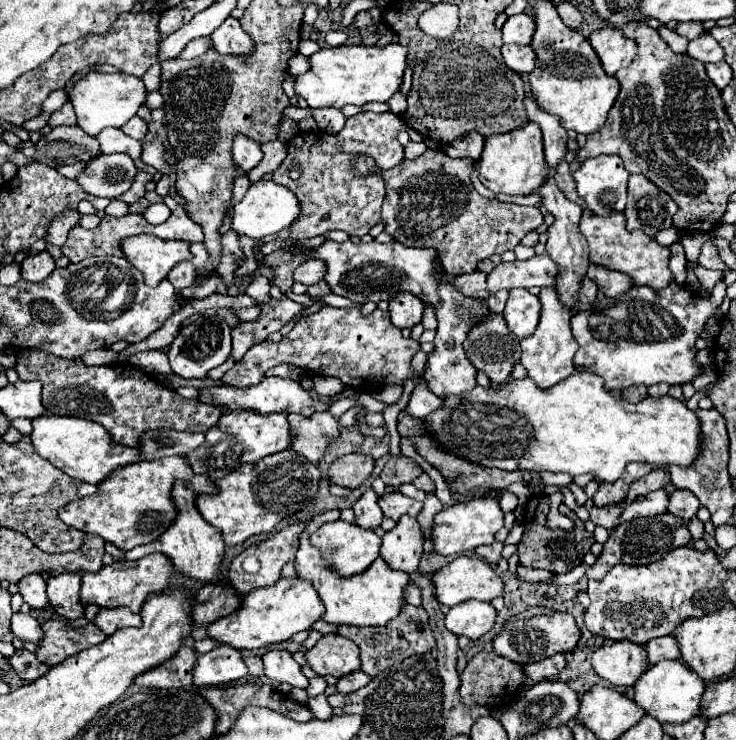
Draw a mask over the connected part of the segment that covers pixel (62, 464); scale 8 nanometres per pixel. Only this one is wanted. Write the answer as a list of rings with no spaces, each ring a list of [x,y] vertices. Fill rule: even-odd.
[[[40,415],[32,421],[32,443],[40,457],[48,459],[54,467],[68,473],[70,477],[84,483],[100,483],[114,469],[124,467],[132,461],[138,461],[136,449],[114,443],[108,433],[104,433],[102,425],[94,421],[84,421],[78,417],[56,417],[56,415]]]

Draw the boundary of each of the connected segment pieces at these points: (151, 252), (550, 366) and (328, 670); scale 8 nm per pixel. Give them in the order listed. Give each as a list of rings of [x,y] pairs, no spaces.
[[[156,235],[126,237],[120,241],[120,249],[130,265],[144,275],[148,287],[158,285],[176,263],[192,259],[188,241],[164,241]]]
[[[542,287],[540,289],[540,301],[542,301],[542,313],[540,313],[540,323],[536,327],[536,331],[532,333],[532,337],[524,337],[522,339],[522,357],[520,363],[528,369],[528,377],[532,377],[536,381],[538,387],[552,387],[558,381],[562,381],[564,377],[568,377],[574,371],[574,363],[572,357],[576,353],[576,341],[570,333],[570,317],[572,317],[572,309],[566,307],[564,303],[560,303],[558,291],[556,287]]]
[[[330,633],[324,635],[312,649],[306,651],[308,665],[320,675],[334,675],[336,679],[360,669],[360,649],[356,643]]]

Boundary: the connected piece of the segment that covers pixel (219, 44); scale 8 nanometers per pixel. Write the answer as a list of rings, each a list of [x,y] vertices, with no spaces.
[[[228,17],[214,33],[212,33],[214,49],[222,55],[242,55],[248,57],[254,51],[252,37],[240,27],[240,21]]]

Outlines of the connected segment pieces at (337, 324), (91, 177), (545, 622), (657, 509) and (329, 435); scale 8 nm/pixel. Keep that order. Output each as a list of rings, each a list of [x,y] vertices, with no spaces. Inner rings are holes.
[[[324,305],[320,311],[300,319],[280,343],[262,341],[260,345],[254,345],[244,359],[222,377],[222,383],[230,387],[252,387],[264,379],[268,369],[288,363],[310,375],[336,377],[346,387],[374,393],[376,389],[386,385],[402,385],[406,377],[414,377],[410,359],[416,351],[420,351],[420,343],[414,339],[404,339],[400,329],[392,325],[388,311],[374,309],[370,315],[362,315],[360,307],[336,309]]]
[[[100,155],[78,173],[76,181],[88,195],[114,199],[132,187],[136,173],[128,155]]]
[[[542,611],[538,615],[522,613],[520,617],[512,617],[512,621],[506,621],[500,635],[494,639],[494,653],[518,663],[534,663],[542,661],[546,657],[552,657],[556,653],[572,653],[576,643],[580,641],[580,629],[574,623],[574,617],[560,611]]]
[[[660,489],[660,491],[652,491],[640,499],[636,499],[632,505],[628,505],[620,517],[620,521],[632,521],[632,519],[638,519],[638,517],[654,517],[654,515],[660,515],[666,511],[668,507],[668,497],[670,493],[666,489]]]
[[[314,413],[310,417],[292,415],[292,449],[312,463],[318,463],[326,447],[338,439],[338,421],[330,413]]]

